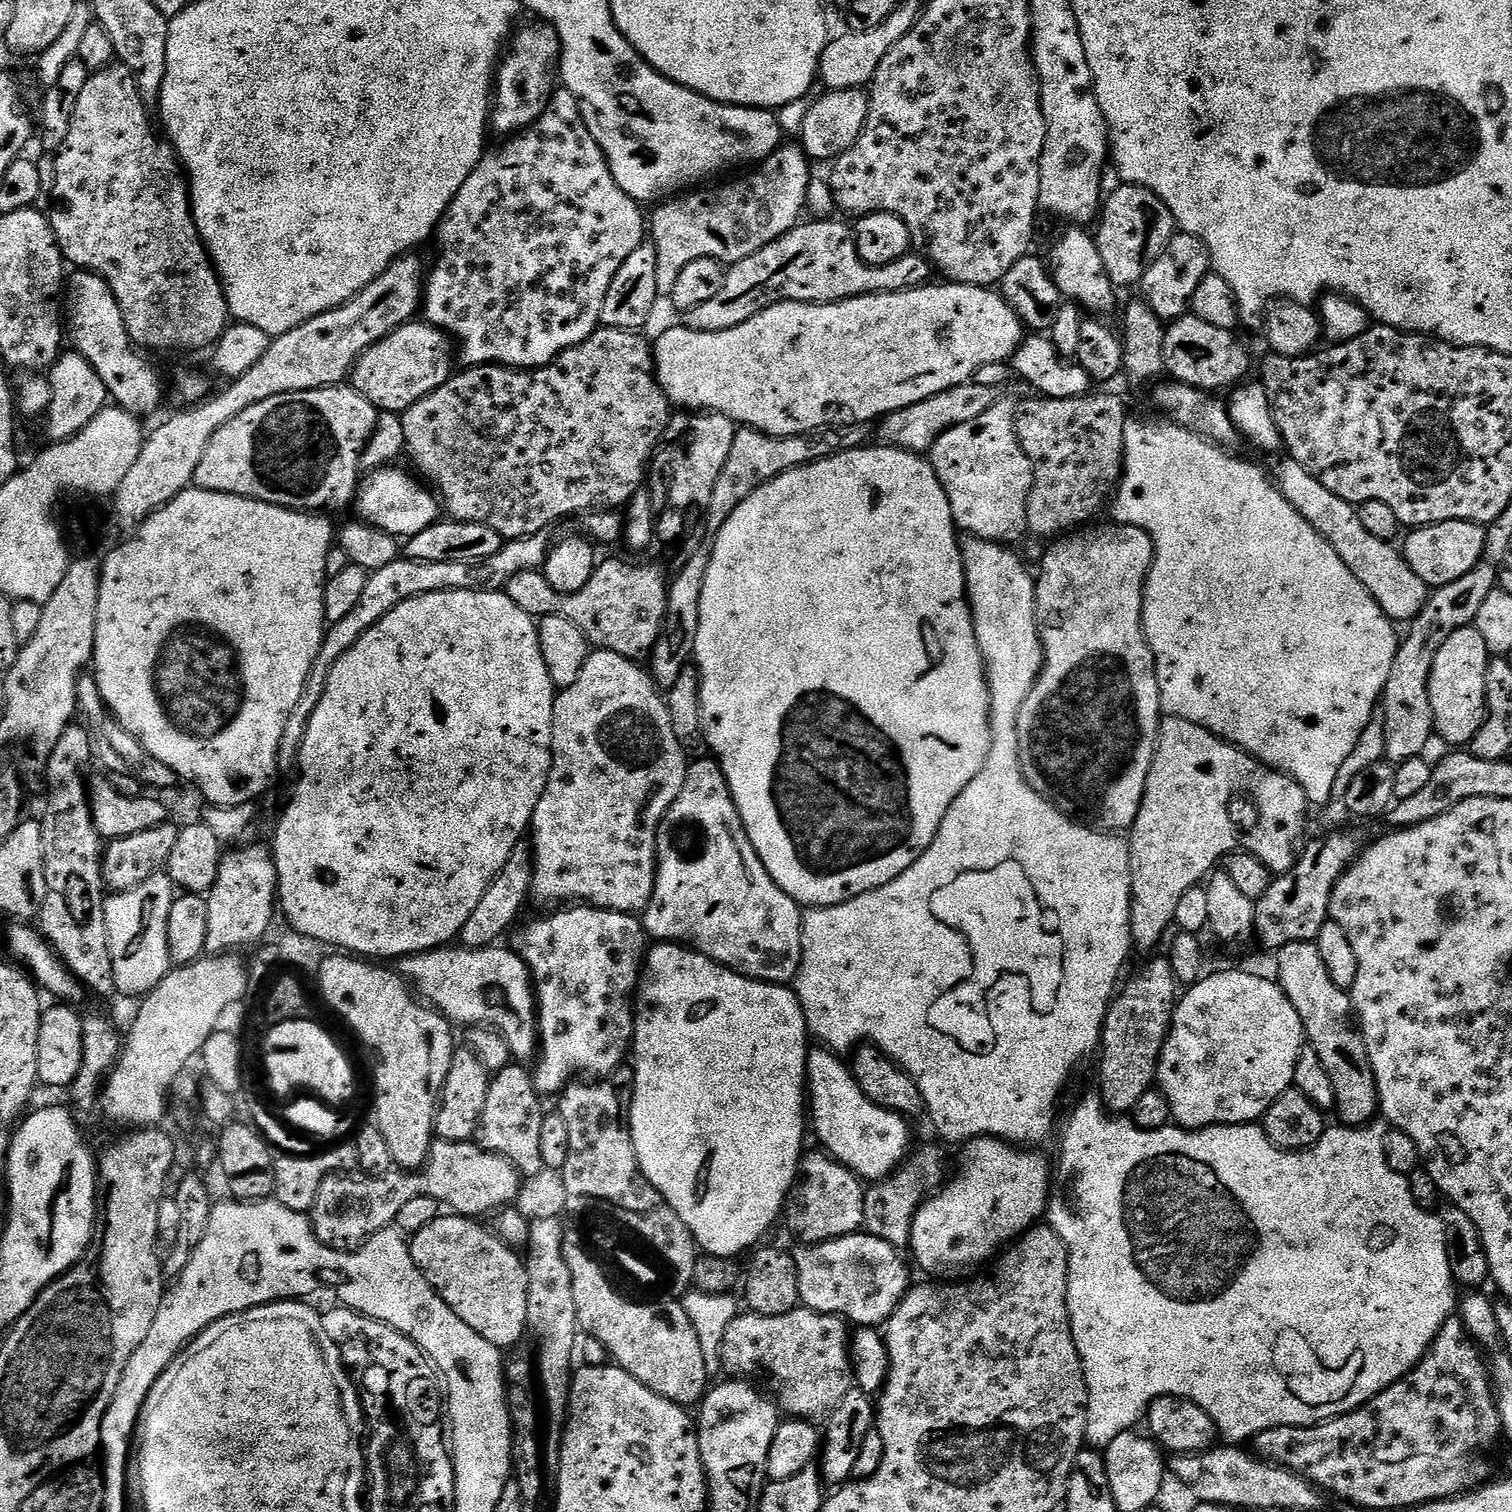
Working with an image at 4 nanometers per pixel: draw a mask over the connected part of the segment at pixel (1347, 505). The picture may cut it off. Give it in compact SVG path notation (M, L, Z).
M1281 454L1273 462L1270 475L1286 502L1290 502L1290 506L1294 506L1294 510L1298 510L1298 514L1302 514L1302 518L1306 518L1306 522L1310 522L1310 526L1314 526L1314 530L1334 546L1338 558L1342 558L1342 562L1350 566L1350 574L1370 590L1374 602L1382 606L1389 620L1411 622L1420 613L1430 595L1428 584L1410 570L1403 551L1395 543L1374 538L1374 534L1362 527L1362 518L1358 518L1356 513L1357 505L1338 498L1338 494L1330 494L1330 490L1326 490L1326 486L1306 470L1306 466L1294 462L1294 458L1287 454Z

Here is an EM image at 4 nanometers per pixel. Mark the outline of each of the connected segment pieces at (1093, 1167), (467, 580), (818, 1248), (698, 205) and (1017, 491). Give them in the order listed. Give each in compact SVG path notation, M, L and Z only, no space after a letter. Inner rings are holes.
M1092 1094L1092 1096L1088 1096L1088 1097L1086 1097L1086 1098L1085 1098L1085 1100L1084 1100L1084 1101L1082 1101L1082 1102L1081 1102L1081 1104L1080 1104L1080 1105L1078 1105L1078 1106L1077 1106L1077 1108L1076 1108L1076 1109L1074 1109L1074 1110L1073 1110L1073 1112L1072 1112L1072 1117L1070 1117L1070 1118L1069 1118L1069 1120L1068 1120L1068 1125L1066 1125L1066 1126L1065 1126L1065 1128L1064 1128L1064 1136L1065 1136L1065 1138L1066 1138L1066 1139L1068 1139L1068 1141L1066 1141L1066 1142L1065 1142L1065 1144L1064 1144L1064 1160L1065 1160L1065 1162L1066 1162L1066 1163L1068 1163L1068 1164L1069 1164L1069 1166L1070 1166L1070 1167L1072 1167L1072 1168L1073 1168L1073 1170L1074 1170L1074 1171L1076 1171L1076 1184L1072 1184L1072 1185L1070 1185L1070 1186L1069 1186L1069 1188L1068 1188L1068 1200L1060 1200L1060 1201L1058 1201L1058 1202L1057 1202L1057 1204L1056 1204L1056 1201L1055 1201L1055 1203L1053 1203L1053 1204L1052 1204L1052 1205L1051 1205L1051 1207L1049 1207L1049 1208L1048 1208L1048 1209L1047 1209L1047 1212L1046 1212L1046 1220L1047 1220L1047 1223L1048 1223L1048 1224L1049 1224L1049 1225L1050 1225L1050 1227L1052 1227L1052 1228L1053 1228L1053 1230L1054 1230L1054 1231L1055 1231L1055 1232L1057 1232L1057 1233L1058 1233L1058 1234L1059 1234L1059 1235L1060 1235L1060 1237L1061 1237L1061 1238L1062 1238L1062 1242L1063 1242L1063 1243L1064 1243L1064 1245L1066 1245L1066 1246L1067 1246L1067 1247L1068 1247L1068 1313L1069 1313L1069 1314L1070 1314L1070 1322L1071 1322L1071 1323L1072 1323L1072 1333L1073 1333L1073 1334L1074 1334L1074 1342L1075 1342L1075 1343L1076 1343L1076 1345L1077 1345L1077 1346L1078 1346L1078 1354L1079 1354L1079 1355L1080 1355L1080 1361L1081 1361L1081 1362L1082 1362L1082 1363L1084 1363L1084 1377L1085 1377L1085 1378L1086 1378L1086 1386L1087 1386L1087 1387L1088 1387L1088 1425L1087 1425L1087 1426L1086 1426L1086 1430L1085 1430L1085 1431L1084 1431L1084 1434L1085 1434L1085 1437L1086 1437L1086 1440L1087 1440L1087 1443L1088 1443L1088 1444L1089 1444L1089 1445L1091 1445L1091 1447L1093 1447L1093 1448L1095 1448L1095 1449L1097 1449L1097 1450L1103 1450L1103 1449L1105 1449L1105 1448L1107 1448L1107 1446L1108 1446L1108 1444L1109 1444L1109 1443L1110 1443L1110 1442L1114 1442L1114 1438L1118 1438L1118 1434L1122 1434L1122 1433L1123 1433L1123 1432L1126 1432L1126 1431L1129 1431L1129 1430L1132 1430L1132 1429L1135 1429L1135 1428L1136 1428L1136 1427L1137 1427L1137 1425L1136 1425L1136 1423L1138 1423L1138 1422L1139 1422L1139 1420L1140 1420L1140 1423L1141 1423L1141 1421L1143 1421L1143 1420L1144 1420L1144 1419L1145 1419L1145 1417L1147 1417L1147 1415L1148 1415L1148 1408L1149 1408L1149 1407L1150 1407L1150 1405L1152 1405L1152 1404L1153 1404L1153 1402L1154 1402L1154 1401L1156 1401L1156 1400L1157 1400L1157 1398L1158 1398L1158 1397L1160 1397L1160 1396L1181 1396L1181 1397L1182 1397L1182 1398L1186 1398L1186 1399L1187 1399L1187 1400L1193 1400L1193 1402L1195 1402L1195 1404L1197 1404L1197 1405L1198 1405L1198 1406L1202 1406L1202 1410L1206 1410L1206 1414L1210 1414L1210 1418L1211 1418L1211 1419L1212 1419L1212 1421L1213 1421L1213 1422L1214 1422L1214 1426L1215 1426L1215 1427L1216 1427L1216 1430L1217 1430L1217 1433L1218 1433L1218 1436L1219 1436L1219 1439L1220 1439L1220 1440L1221 1440L1221 1441L1224 1441L1224 1442L1227 1442L1227 1443L1228 1443L1228 1444L1229 1444L1229 1445L1232 1445L1232 1446L1240 1446L1240 1445L1243 1445L1243 1444L1244 1444L1244 1443L1245 1443L1245 1442L1244 1442L1244 1441L1243 1441L1243 1440L1248 1440L1248 1441L1251 1441L1251 1440L1252 1440L1252 1439L1253 1439L1253 1438L1254 1438L1254 1437L1256 1437L1256 1435L1258 1435L1258 1433L1259 1433L1259 1432L1261 1432L1261 1431L1262 1431L1262 1430L1270 1430L1270 1429L1271 1429L1271 1428L1273 1428L1273 1427L1274 1427L1274 1426L1298 1426L1298 1427L1299 1427L1299 1428L1302 1428L1302 1427L1304 1427L1304 1425L1306 1425L1306 1424L1318 1424L1318 1423L1320 1423L1320 1421L1321 1421L1321 1420L1331 1420L1331 1419L1332 1419L1332 1417L1334 1417L1334 1416L1341 1416L1341 1415L1342 1415L1342 1414L1346 1414L1346 1413L1347 1413L1347 1412L1352 1412L1352 1411L1353 1411L1353 1410L1354 1410L1354 1409L1355 1409L1355 1408L1361 1408L1361 1407L1362 1407L1362 1405L1363 1405L1363 1404L1364 1404L1364 1403L1365 1403L1365 1402L1366 1402L1366 1401L1367 1401L1367 1400L1372 1400L1372 1399L1373 1399L1373 1398L1374 1398L1374 1397L1375 1397L1375 1396L1377 1396L1377 1395L1378 1395L1378 1394L1379 1394L1379 1392L1381 1392L1381 1391L1382 1391L1382 1390L1386 1390L1386 1389L1387 1389L1387 1388L1388 1388L1388 1387L1390 1387L1390 1386L1391 1386L1391 1384L1393 1384L1393 1383L1394 1383L1394 1382L1398 1382L1398 1381L1399 1381L1399 1380L1401 1380L1401 1378L1402 1378L1402 1377L1403 1377L1403 1376L1407 1376L1407 1375L1408 1375L1408 1373L1409 1373L1409 1372L1411 1372L1411 1371L1412 1371L1412 1367L1414 1367L1414 1365L1415 1365L1415 1364L1417 1364L1417 1363L1418 1363L1418 1361L1419 1361L1419 1360L1421 1360L1421 1358L1422 1358L1422 1357L1424 1357L1424 1352L1425 1352L1425 1350L1427 1350L1427 1349L1428 1349L1428 1348L1429 1348L1429 1347L1430 1347L1430 1346L1431 1346L1431 1344L1432 1344L1432 1339L1434 1339L1434 1337L1435 1337L1435 1336L1436 1336L1436 1334L1437 1334L1437 1332L1438 1332L1438 1330L1439 1330L1439 1329L1440 1329L1440 1327L1442 1327L1442 1325L1443 1325L1443 1324L1444 1324L1444 1321L1445 1321L1445 1320L1447 1320L1447 1319L1449 1319L1449 1317L1451 1317L1451 1316L1452 1316L1452 1315L1453 1315L1453 1312L1454 1312L1454 1309L1455 1309L1455 1308L1456 1308L1456 1307L1457 1307L1457 1304L1458 1304L1458 1295L1457 1295L1457 1296L1456 1296L1456 1291L1458 1291L1458 1288L1457 1288L1457 1285L1456 1285L1456 1284L1455 1284L1455 1283L1454 1283L1454 1281L1453 1281L1453 1279L1452 1279L1452 1271L1451 1271L1451 1270L1450 1270L1450 1262L1449 1262L1449 1261L1448 1261L1448 1251L1447 1251L1447 1250L1446 1250L1446 1230L1445 1230L1445 1229L1444 1229L1444 1227L1443 1227L1443 1226L1442 1226L1442 1222L1441 1222L1441 1221L1440 1221L1440 1218L1439 1218L1439 1215L1437 1215L1437 1213L1436 1213L1436 1212L1435 1212L1435 1211L1433 1211L1433 1212L1427 1212L1427 1210L1426 1210L1426 1209L1424 1209L1424 1208L1423 1208L1423 1206L1422 1206L1422 1205L1420 1205L1420 1204L1419 1204L1419 1202L1418 1202L1418 1201L1416 1201L1416 1196L1415 1196L1415 1194L1414 1194L1414 1193L1412 1193L1412 1188L1411 1188L1411 1186L1410 1186L1410 1185L1408 1185L1408 1180L1407 1180L1407 1178L1406 1178L1406 1177L1404 1177L1404 1176L1403 1176L1403 1174L1402 1174L1402 1173L1400 1173L1400 1172L1395 1172L1395 1170L1394 1170L1394 1169L1392 1169L1392 1168L1391 1168L1391 1166L1390 1166L1390 1165L1388 1165L1388 1156L1387 1156L1387 1154L1386 1154L1386 1153L1384 1153L1384 1128L1385 1128L1385 1125L1384 1125L1384 1124L1383 1124L1383 1123L1380 1123L1380 1124L1381 1124L1381 1125L1380 1125L1380 1124L1372 1124L1372 1123L1376 1123L1376 1122L1368 1122L1368 1123L1365 1123L1365 1124L1364 1124L1364 1125L1363 1125L1363 1126L1339 1126L1339 1127L1340 1127L1340 1128L1332 1128L1332 1126L1328 1126L1328 1127L1325 1127L1325 1130L1324 1130L1324 1133L1323 1133L1323 1134L1322 1134L1322 1138L1321 1138L1321 1139L1320 1139L1320 1140L1319 1140L1319 1141L1318 1141L1318 1142L1317 1142L1317 1143L1316 1143L1316 1144L1314 1144L1314 1145L1312 1145L1312 1147L1311 1147L1311 1148L1301 1148L1301 1149L1299 1149L1299 1150L1285 1150L1285 1149L1282 1149L1282 1148L1279 1148L1279 1147L1278 1147L1278 1146L1274 1146L1274 1145L1273 1145L1273 1144L1272 1144L1272 1143L1271 1143L1271 1142L1270 1142L1270 1138L1269 1138L1269 1137L1268 1137L1268 1136L1267 1136L1267 1134L1265 1134L1265 1132L1264 1132L1264 1129L1263 1129L1263 1127L1261 1127L1261 1125L1260 1125L1260 1124L1259 1124L1259 1123L1256 1123L1256 1122L1253 1122L1253 1123L1251 1123L1251 1124L1213 1124L1213 1125L1212 1125L1212 1127L1211 1127L1211 1128L1198 1128L1198 1129L1195 1129L1195 1130L1189 1130L1189 1129L1187 1129L1187 1128L1182 1128L1182 1127L1179 1127L1179 1126L1165 1126L1165 1127L1162 1127L1162 1128L1140 1128L1140 1127L1138 1127L1138 1126L1137 1126L1137 1124L1134 1124L1134 1123L1132 1123L1132 1121L1131 1121L1131 1119L1128 1119L1128 1118L1113 1118L1113 1117L1112 1117L1112 1116L1111 1116L1111 1115L1110 1115L1110 1113L1109 1113L1109 1111L1108 1111L1108 1109L1107 1109L1107 1108L1105 1108L1105 1106L1104 1106L1104 1102L1103 1102L1103 1100L1101 1100L1101 1099L1100 1099L1100 1097L1099 1097L1099 1095L1096 1095L1096 1094Z
M547 531L538 532L533 536L527 536L521 540L510 540L505 542L498 551L482 558L481 560L455 560L454 562L432 562L422 560L406 560L398 558L382 570L371 573L366 582L366 590L362 590L362 598L342 622L334 622L324 633L324 641L318 650L318 658L312 663L310 674L306 678L306 686L302 690L302 698L298 698L298 706L290 714L286 722L286 730L282 730L282 742L276 751L276 758L281 769L295 769L298 764L300 747L306 734L306 726L318 706L322 702L322 694L326 690L326 682L334 662L358 642L358 638L367 628L372 628L383 616L394 606L398 606L403 600L409 600L415 596L421 596L427 592L456 592L460 588L469 590L487 590L499 592L518 574L518 570L540 570L543 569L544 560L550 551L550 539Z
M867 1230L826 1240L821 1244L800 1244L791 1249L791 1254L798 1266L801 1305L810 1310L842 1316L856 1326L883 1325L894 1314L910 1287L908 1264L900 1257L903 1256L901 1249L882 1238L871 1236Z
M784 142L741 180L732 180L709 192L681 195L661 203L657 207L661 208L650 216L650 240L658 254L660 296L671 297L674 282L678 282L678 274L682 274L686 262L710 258L725 266L737 264L801 223L808 184L814 175L811 167L813 165L799 143Z
M1002 396L977 418L952 427L928 451L957 527L996 543L1015 544L1028 532L1028 498L1033 488L1033 462L1022 450L1016 432L1017 403Z

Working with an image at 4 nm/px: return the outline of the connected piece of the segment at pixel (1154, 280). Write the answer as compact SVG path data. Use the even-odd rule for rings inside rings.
M1177 231L1168 245L1155 253L1154 259L1145 267L1138 288L1144 291L1142 299L1150 306L1150 310L1154 310L1160 320L1171 322L1189 311L1194 290L1198 288L1198 282L1208 276L1209 271L1208 247L1194 234Z

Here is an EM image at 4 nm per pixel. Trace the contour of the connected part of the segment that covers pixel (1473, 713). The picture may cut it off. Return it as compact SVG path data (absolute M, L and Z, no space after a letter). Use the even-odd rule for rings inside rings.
M1475 626L1459 628L1442 642L1442 650L1434 654L1434 666L1430 666L1428 698L1432 711L1432 723L1437 737L1441 736L1448 746L1464 746L1474 738L1478 726L1484 721L1484 699L1486 698L1486 666L1490 659L1490 646Z

